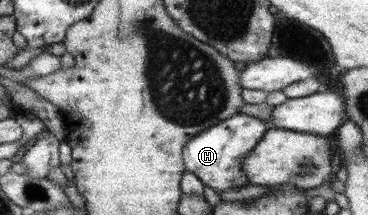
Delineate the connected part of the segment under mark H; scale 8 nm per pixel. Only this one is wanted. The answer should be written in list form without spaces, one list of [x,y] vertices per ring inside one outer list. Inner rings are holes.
[[[239,112],[217,125],[198,133],[182,149],[186,171],[194,173],[207,187],[221,194],[227,189],[237,189],[248,184],[248,177],[242,170],[249,152],[261,141],[268,130],[268,123],[256,117]]]

